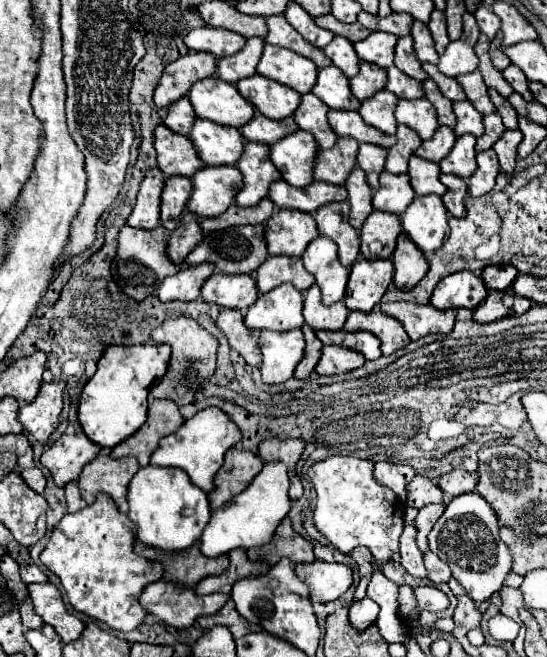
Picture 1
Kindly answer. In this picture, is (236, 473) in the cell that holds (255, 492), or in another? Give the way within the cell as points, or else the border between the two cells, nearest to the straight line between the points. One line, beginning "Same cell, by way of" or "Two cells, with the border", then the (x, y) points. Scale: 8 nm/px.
Two cells, with the border (212, 513), (228, 504), (234, 497), (237, 497), (245, 490), (253, 481), (253, 478), (261, 472), (264, 463)

